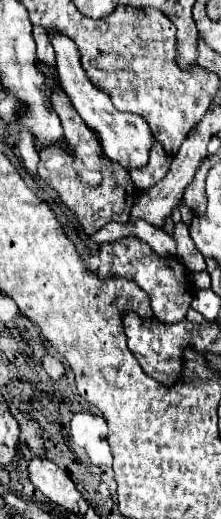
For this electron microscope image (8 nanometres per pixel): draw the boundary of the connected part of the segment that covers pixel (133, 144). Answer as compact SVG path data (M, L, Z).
M48 32L48 38L56 52L56 72L60 76L60 84L64 84L64 92L68 92L68 98L72 100L72 106L76 108L80 118L100 138L104 154L126 170L146 166L148 152L154 144L154 136L148 128L148 122L134 112L116 110L110 96L102 90L98 90L96 86L92 86L92 82L88 80L88 76L80 64L80 52L78 52L76 44L72 44L72 40L68 40L68 36L64 36L62 32Z

